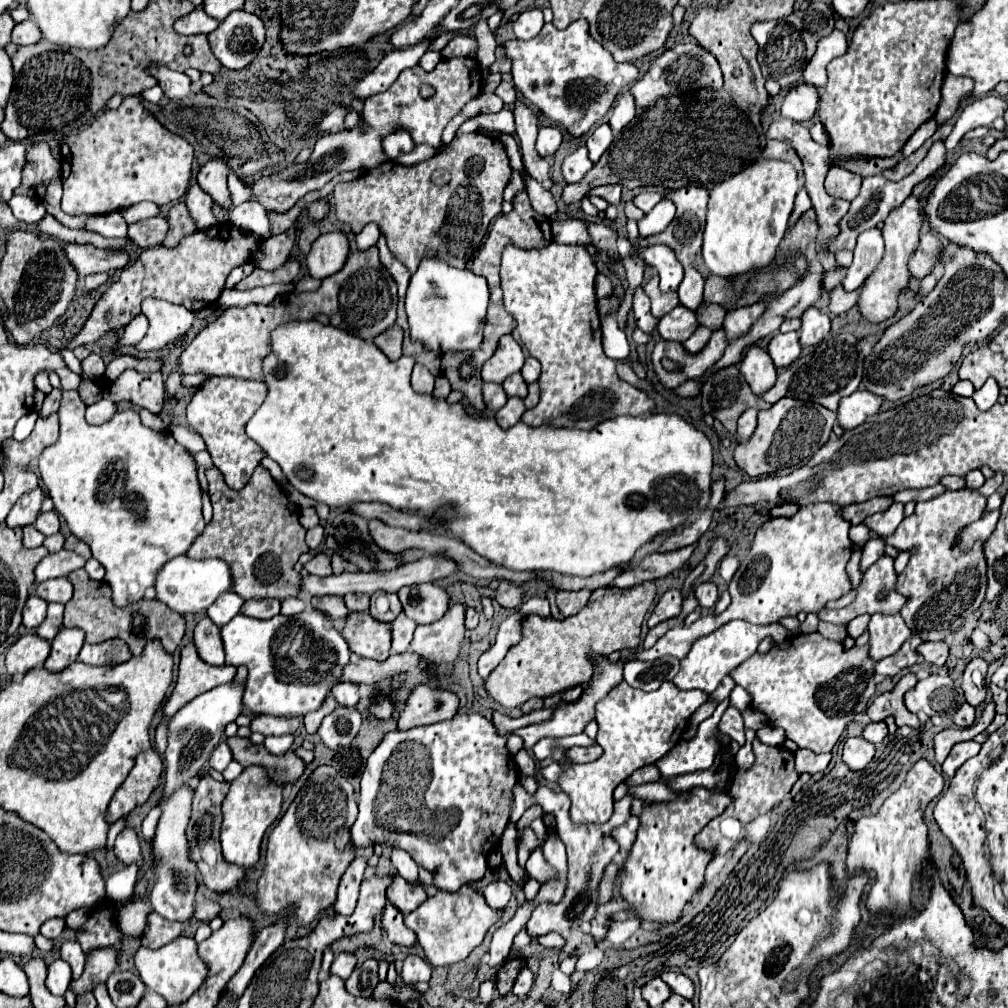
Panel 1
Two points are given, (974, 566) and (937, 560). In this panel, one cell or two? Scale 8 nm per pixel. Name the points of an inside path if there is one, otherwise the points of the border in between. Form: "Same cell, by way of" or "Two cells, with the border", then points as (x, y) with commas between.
Same cell, by way of (954, 565)

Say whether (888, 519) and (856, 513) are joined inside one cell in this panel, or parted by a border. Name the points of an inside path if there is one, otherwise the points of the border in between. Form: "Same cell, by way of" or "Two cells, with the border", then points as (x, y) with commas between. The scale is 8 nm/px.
Two cells, with the border (864, 523), (864, 520), (868, 519), (868, 516), (873, 516), (878, 512), (888, 509), (894, 502)

